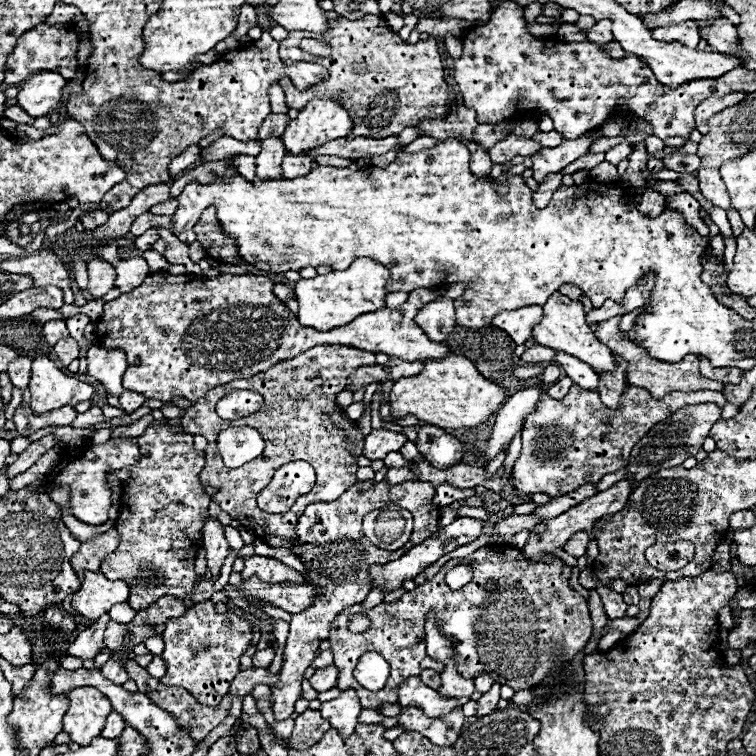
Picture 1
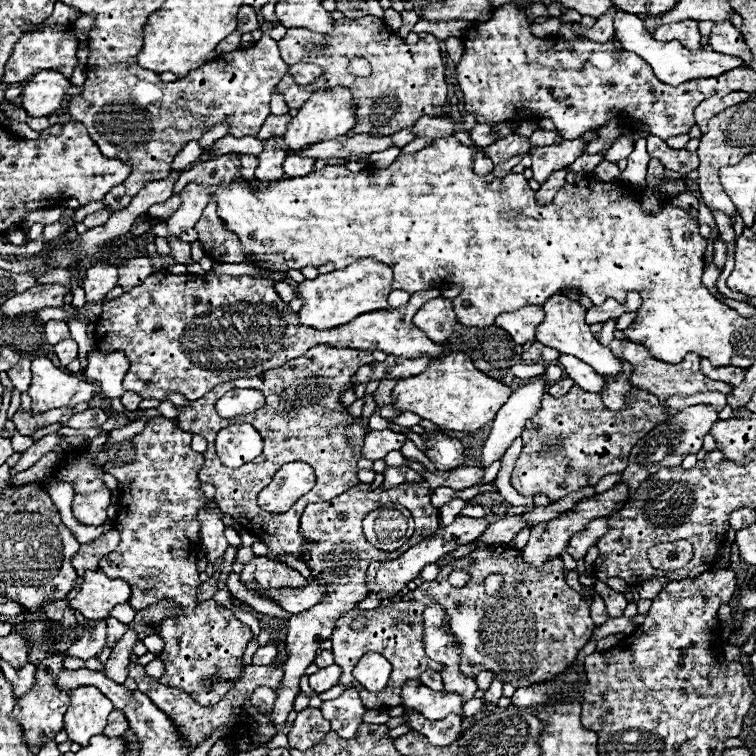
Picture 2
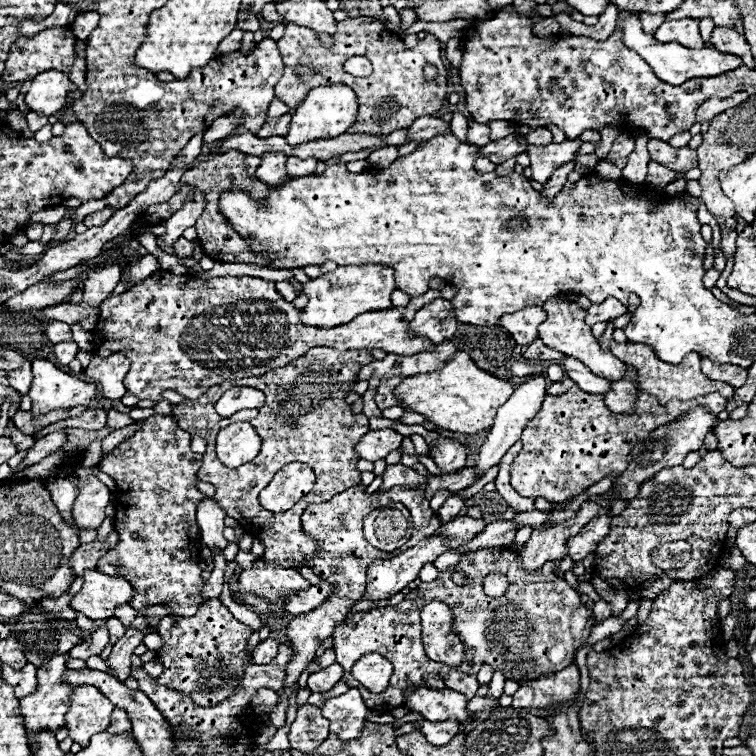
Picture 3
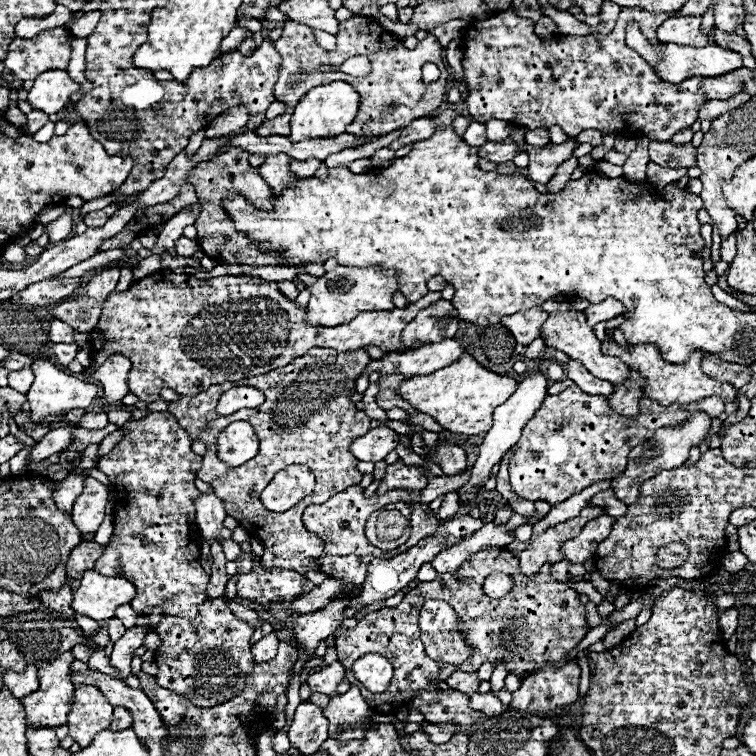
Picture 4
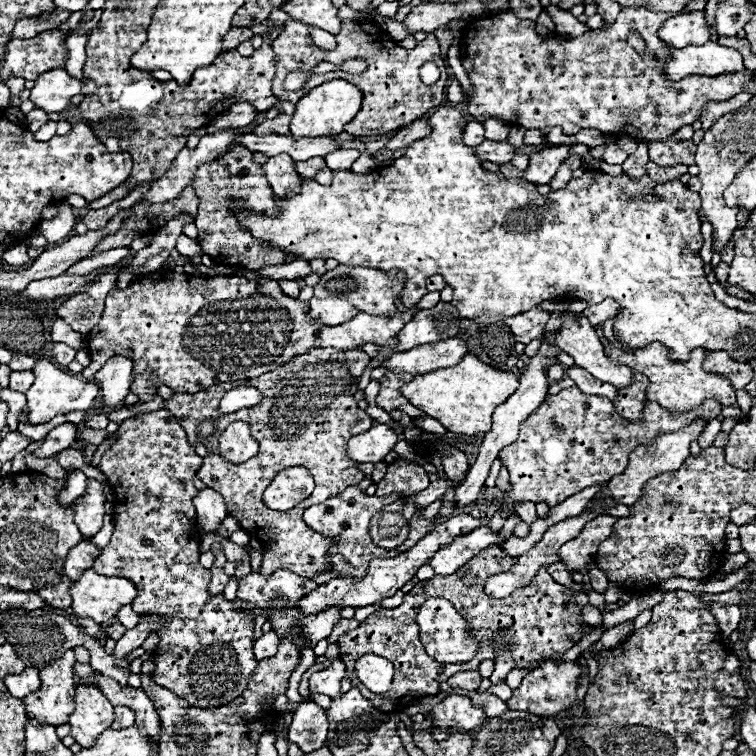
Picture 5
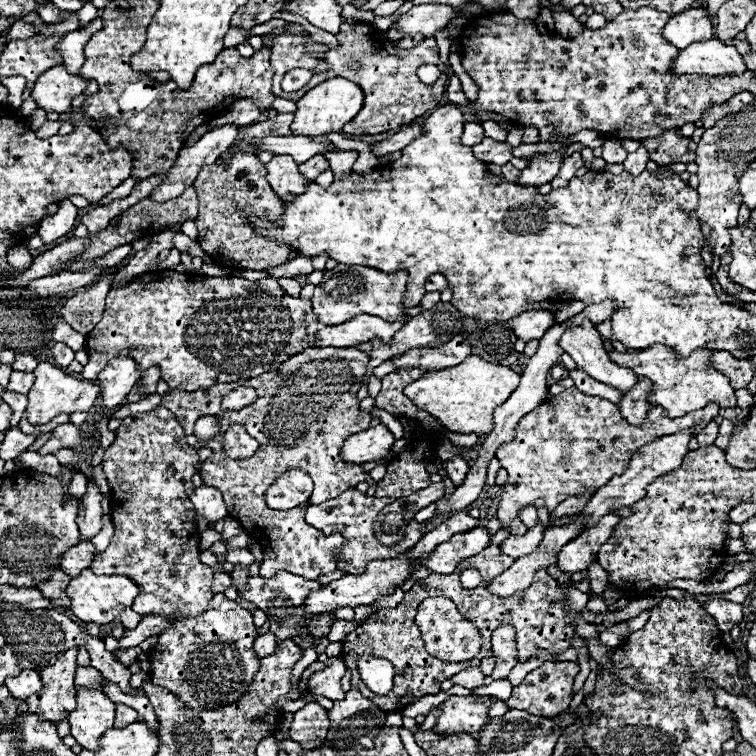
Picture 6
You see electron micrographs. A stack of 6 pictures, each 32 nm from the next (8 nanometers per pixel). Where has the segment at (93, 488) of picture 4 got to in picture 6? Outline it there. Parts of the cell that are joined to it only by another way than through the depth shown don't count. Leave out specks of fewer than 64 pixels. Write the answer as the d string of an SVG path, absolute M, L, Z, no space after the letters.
M94 482L88 484L88 492L80 498L80 510L78 510L78 526L80 526L80 540L92 540L100 528L102 528L102 494L98 492L98 486Z

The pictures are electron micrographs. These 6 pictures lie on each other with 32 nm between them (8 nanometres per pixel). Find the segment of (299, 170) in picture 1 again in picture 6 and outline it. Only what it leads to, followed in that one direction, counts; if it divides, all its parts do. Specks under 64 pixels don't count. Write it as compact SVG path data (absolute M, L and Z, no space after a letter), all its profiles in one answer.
M322 154L312 156L308 162L300 164L300 172L304 172L304 176L308 176L308 180L316 180L326 170L330 170L330 164Z

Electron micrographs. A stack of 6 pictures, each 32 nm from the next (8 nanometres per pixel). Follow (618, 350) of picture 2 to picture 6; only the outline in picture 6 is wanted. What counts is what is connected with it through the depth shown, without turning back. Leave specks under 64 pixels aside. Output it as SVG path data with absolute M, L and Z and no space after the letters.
M654 344L646 350L638 350L634 354L610 352L610 358L616 364L630 368L638 376L646 376L648 380L652 380L654 390L652 390L652 396L648 400L656 406L662 406L666 410L668 418L678 418L678 416L684 416L688 412L700 410L710 402L718 404L720 408L736 408L734 388L730 386L730 380L726 376L722 376L712 366L708 366L710 356L712 356L710 350L696 350L688 358L680 358L674 352L664 352L664 346L660 346L660 344Z

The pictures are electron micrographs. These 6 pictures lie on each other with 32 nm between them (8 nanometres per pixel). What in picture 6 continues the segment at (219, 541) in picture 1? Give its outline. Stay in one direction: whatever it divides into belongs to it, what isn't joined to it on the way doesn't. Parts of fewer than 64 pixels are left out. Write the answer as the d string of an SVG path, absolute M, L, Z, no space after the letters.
M202 484L200 488L194 488L194 492L190 494L190 500L196 506L196 510L208 518L208 526L212 526L218 518L228 516L228 510L222 502L222 494L214 486Z

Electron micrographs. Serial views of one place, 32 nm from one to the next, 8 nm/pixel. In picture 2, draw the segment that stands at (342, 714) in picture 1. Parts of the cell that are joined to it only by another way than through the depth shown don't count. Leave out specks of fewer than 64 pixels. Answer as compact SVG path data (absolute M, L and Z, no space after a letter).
M348 688L342 696L338 696L334 700L326 700L320 706L320 710L322 710L324 718L330 720L332 730L344 740L350 740L358 734L362 716L366 712L356 688Z

